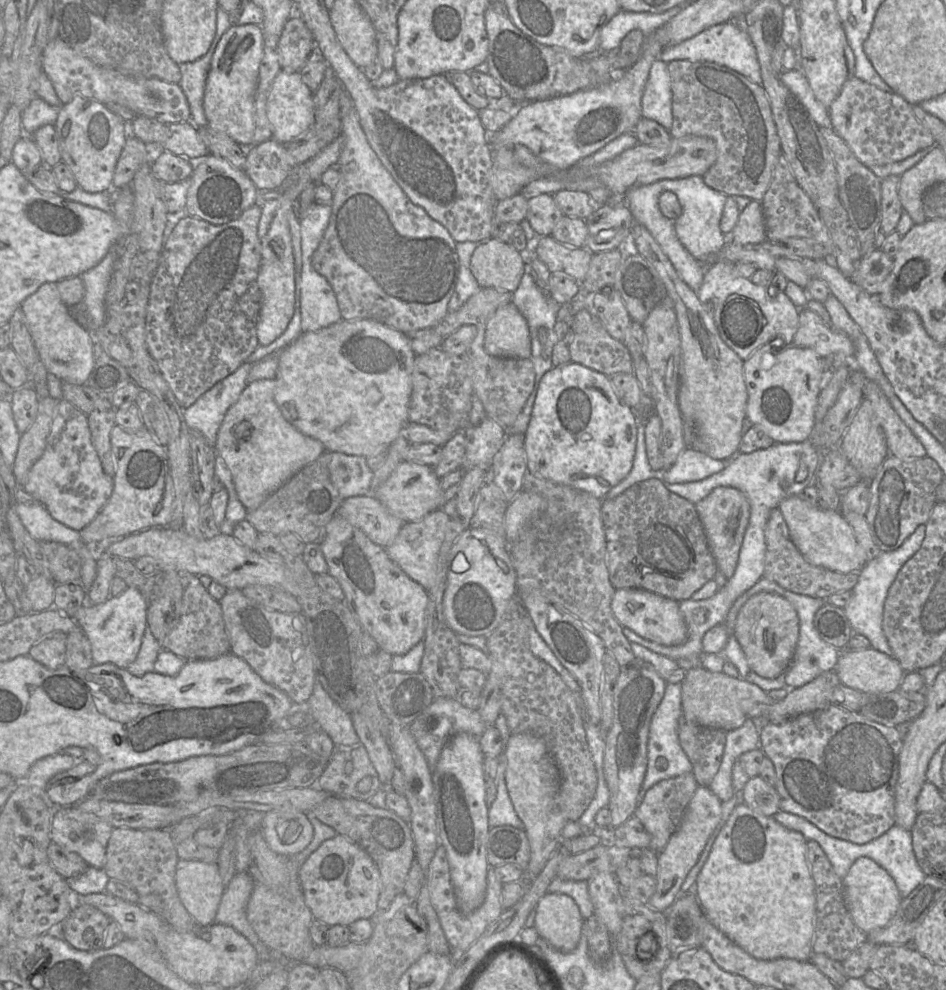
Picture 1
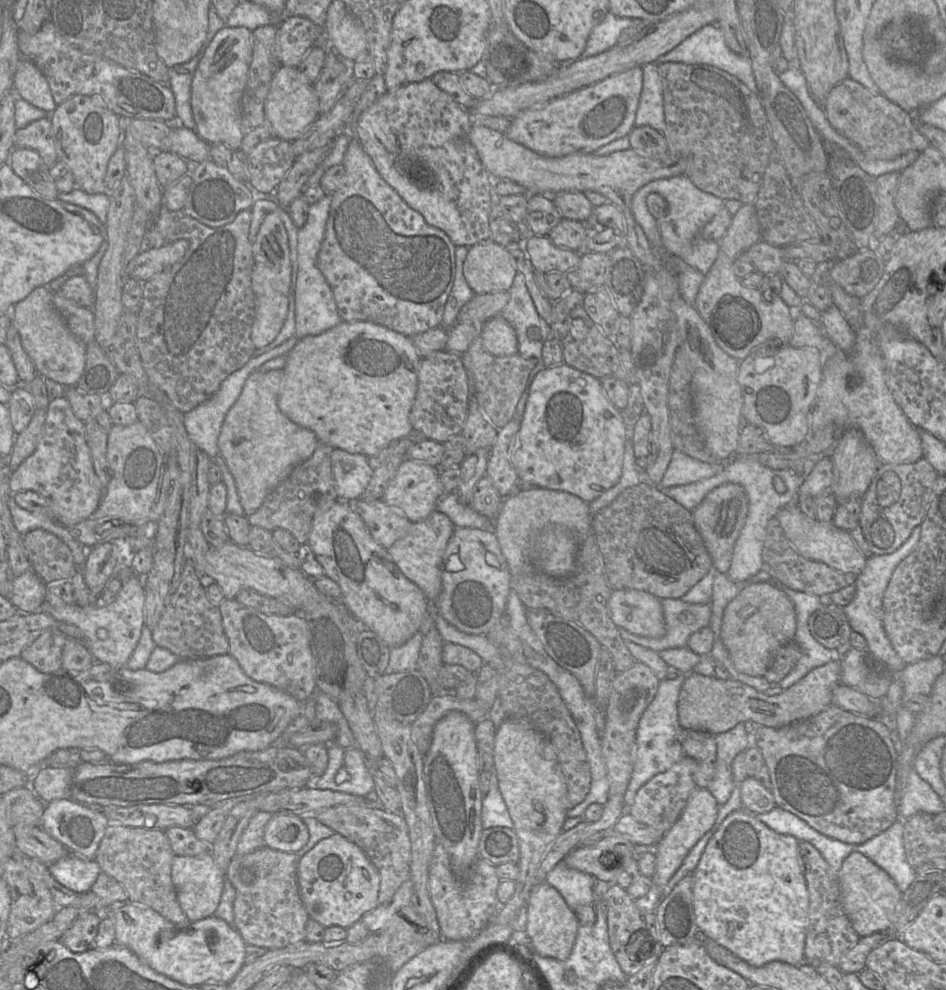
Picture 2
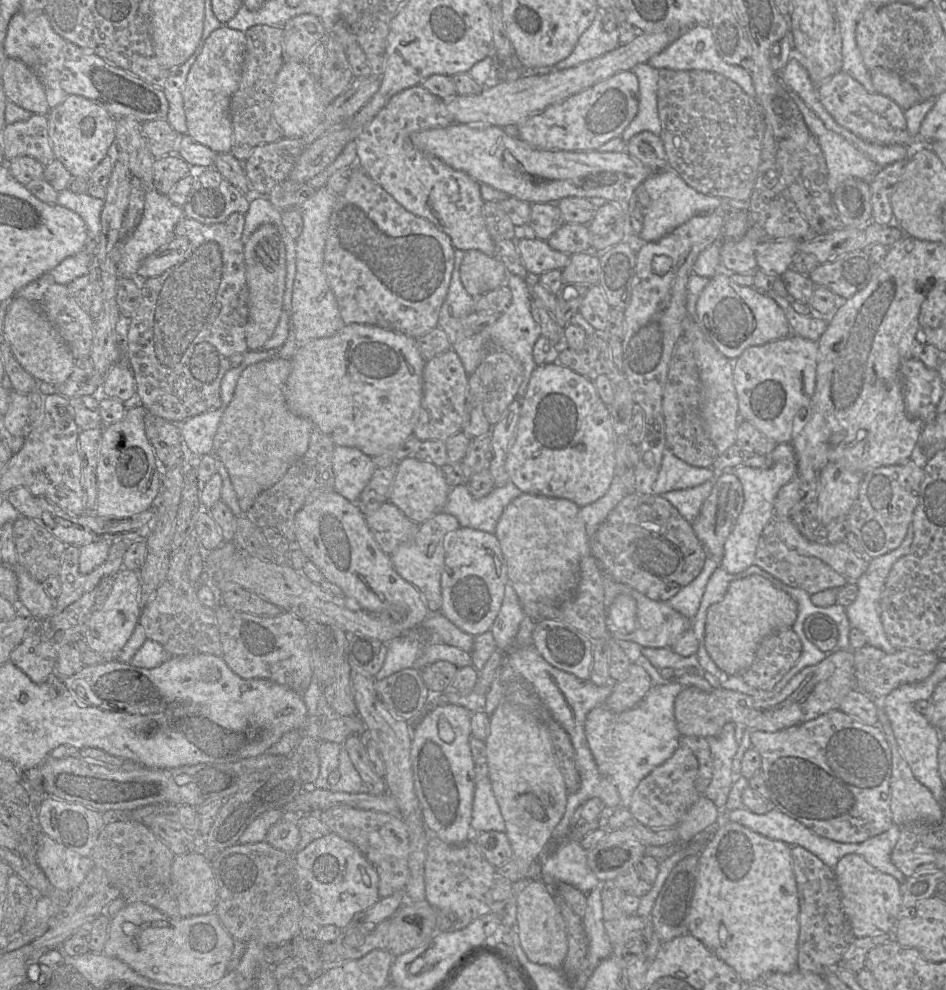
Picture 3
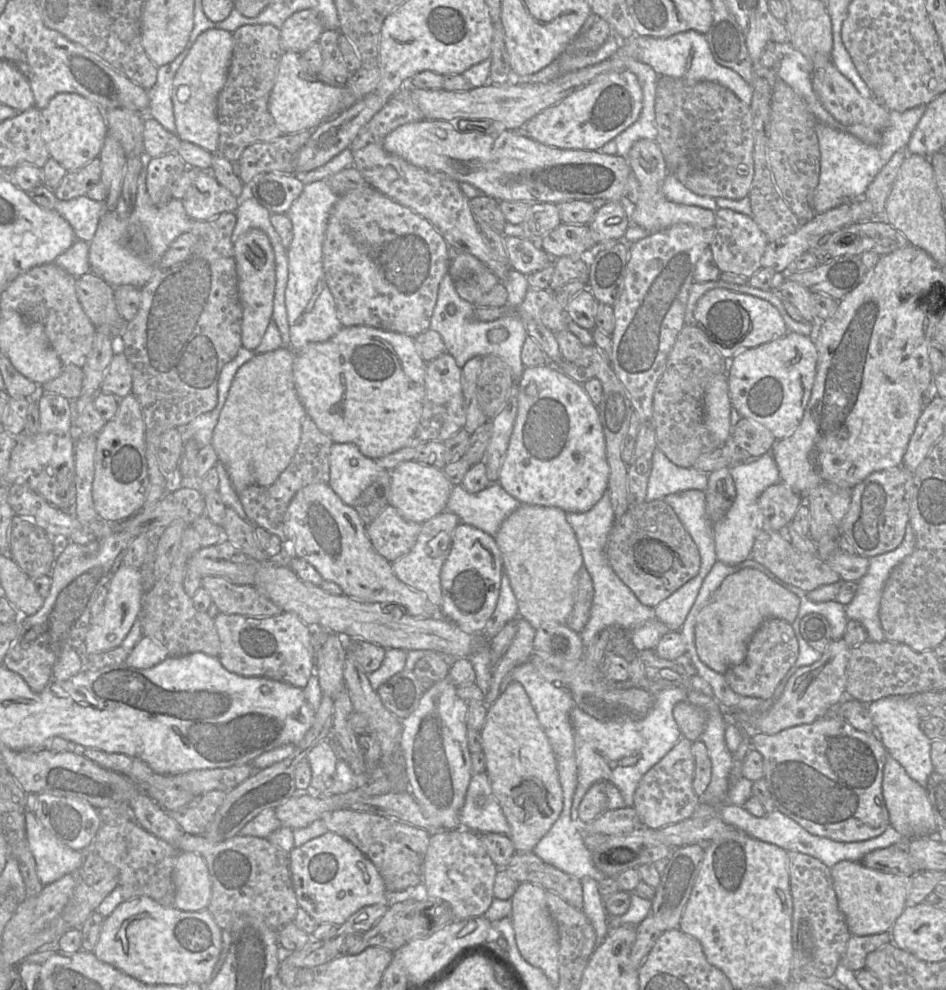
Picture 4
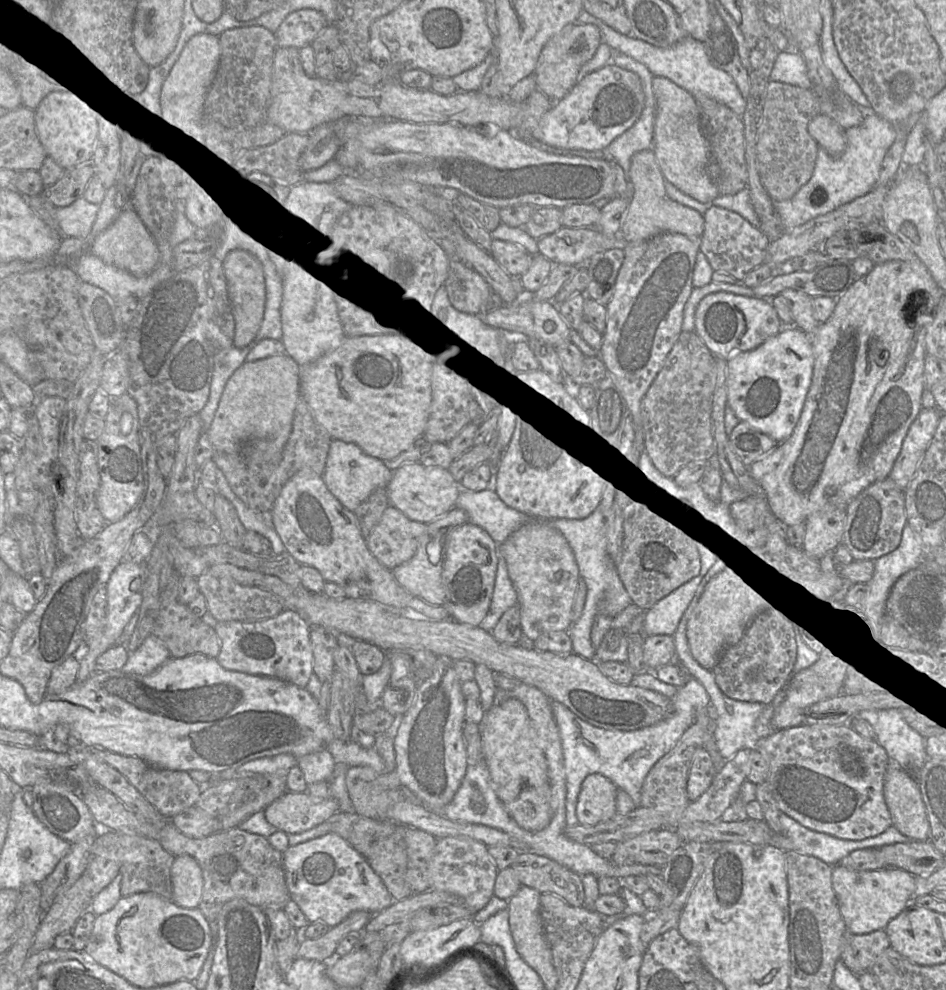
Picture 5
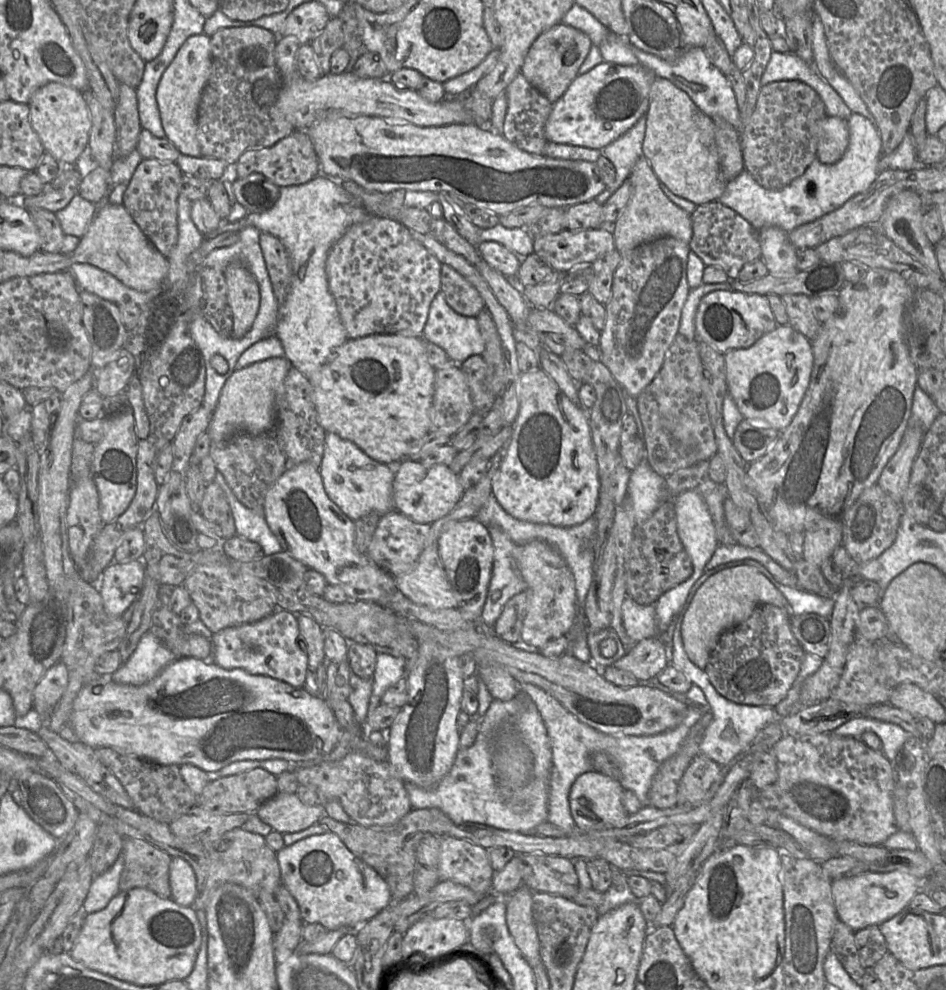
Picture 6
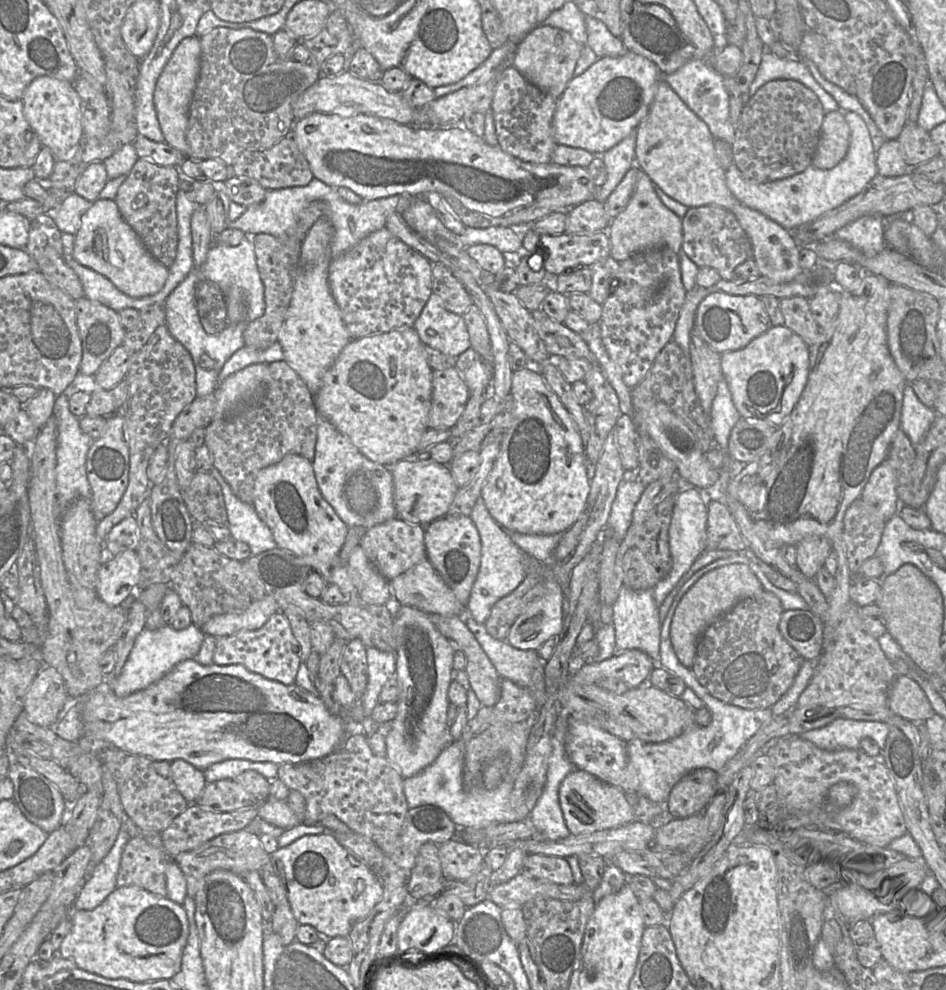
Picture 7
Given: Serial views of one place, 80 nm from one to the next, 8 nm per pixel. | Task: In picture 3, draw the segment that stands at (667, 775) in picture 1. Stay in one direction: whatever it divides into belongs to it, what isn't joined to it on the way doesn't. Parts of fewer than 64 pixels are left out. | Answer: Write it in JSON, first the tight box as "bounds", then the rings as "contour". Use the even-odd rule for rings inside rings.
{"bounds":[585,681,684,808],"contour":[[[673,681],[652,686],[644,699],[634,708],[613,713],[604,705],[592,709],[585,720],[585,735],[599,772],[618,789],[621,806],[629,808],[638,784],[652,770],[668,760],[680,746],[680,734],[674,713],[676,697],[684,686]]]}

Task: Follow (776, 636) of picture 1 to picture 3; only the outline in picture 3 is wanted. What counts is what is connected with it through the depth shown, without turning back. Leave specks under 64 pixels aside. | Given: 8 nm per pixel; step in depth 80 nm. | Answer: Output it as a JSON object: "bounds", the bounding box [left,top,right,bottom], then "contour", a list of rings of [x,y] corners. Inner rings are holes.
{"bounds":[705,574,797,675],"contour":[[[757,574],[733,580],[722,600],[707,610],[705,648],[719,669],[741,675],[753,663],[761,641],[775,631],[792,628],[797,615],[796,601],[770,580]]]}

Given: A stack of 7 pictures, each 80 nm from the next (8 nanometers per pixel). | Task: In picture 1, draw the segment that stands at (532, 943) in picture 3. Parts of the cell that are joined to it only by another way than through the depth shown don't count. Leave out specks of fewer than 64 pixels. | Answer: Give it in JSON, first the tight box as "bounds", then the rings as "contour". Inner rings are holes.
{"bounds":[534,892,584,953],"contour":[[[547,892],[534,909],[539,937],[557,950],[569,953],[577,946],[584,919],[579,906],[566,894]]]}

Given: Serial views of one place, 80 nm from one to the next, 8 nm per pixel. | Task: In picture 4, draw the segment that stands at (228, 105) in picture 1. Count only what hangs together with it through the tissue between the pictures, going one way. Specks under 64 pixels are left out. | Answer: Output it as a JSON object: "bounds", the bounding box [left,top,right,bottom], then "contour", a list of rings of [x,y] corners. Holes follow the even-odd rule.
{"bounds":[171,28,232,154],"contour":[[[217,28],[208,29],[197,37],[173,79],[171,99],[176,135],[213,154],[218,151],[219,141],[217,97],[226,82],[232,53],[232,33]]]}

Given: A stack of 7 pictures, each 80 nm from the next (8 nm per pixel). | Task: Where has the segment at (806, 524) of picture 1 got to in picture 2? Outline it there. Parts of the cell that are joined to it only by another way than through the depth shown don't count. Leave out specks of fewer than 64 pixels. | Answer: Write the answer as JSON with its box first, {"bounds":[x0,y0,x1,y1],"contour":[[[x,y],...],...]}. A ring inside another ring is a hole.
{"bounds":[776,503,868,575],"contour":[[[797,503],[783,507],[776,517],[791,545],[803,557],[825,563],[842,573],[859,575],[864,569],[868,558],[857,548],[850,531],[839,529],[832,522],[820,522],[808,517]]]}

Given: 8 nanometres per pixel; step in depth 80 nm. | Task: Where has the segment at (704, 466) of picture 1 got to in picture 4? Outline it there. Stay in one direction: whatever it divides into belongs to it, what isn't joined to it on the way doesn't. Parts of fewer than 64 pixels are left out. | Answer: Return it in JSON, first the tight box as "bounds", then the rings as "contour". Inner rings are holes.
{"bounds":[646,449,707,501],"contour":[[[659,449],[654,451],[646,501],[664,500],[670,494],[693,489],[705,492],[707,487],[707,473],[678,467]]]}

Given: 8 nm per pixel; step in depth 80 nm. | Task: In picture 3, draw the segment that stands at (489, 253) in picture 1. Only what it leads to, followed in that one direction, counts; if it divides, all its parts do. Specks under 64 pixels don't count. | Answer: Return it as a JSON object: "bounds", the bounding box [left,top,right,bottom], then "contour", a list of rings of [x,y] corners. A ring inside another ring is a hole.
{"bounds":[460,250,509,299],"contour":[[[479,250],[465,252],[460,265],[460,278],[466,292],[474,299],[505,285],[509,275],[496,257]]]}

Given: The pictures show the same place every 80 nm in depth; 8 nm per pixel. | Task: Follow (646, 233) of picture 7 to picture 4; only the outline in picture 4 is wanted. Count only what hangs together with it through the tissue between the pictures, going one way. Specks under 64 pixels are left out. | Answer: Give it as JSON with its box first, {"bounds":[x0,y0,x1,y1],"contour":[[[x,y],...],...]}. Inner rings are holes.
{"bounds":[627,139,715,233],"contour":[[[640,139],[636,141],[627,155],[632,174],[639,182],[639,198],[631,212],[630,223],[652,233],[676,224],[689,224],[700,228],[715,225],[715,213],[699,206],[678,204],[668,200],[663,193],[663,182],[667,176],[667,166],[660,146],[656,140]]]}

